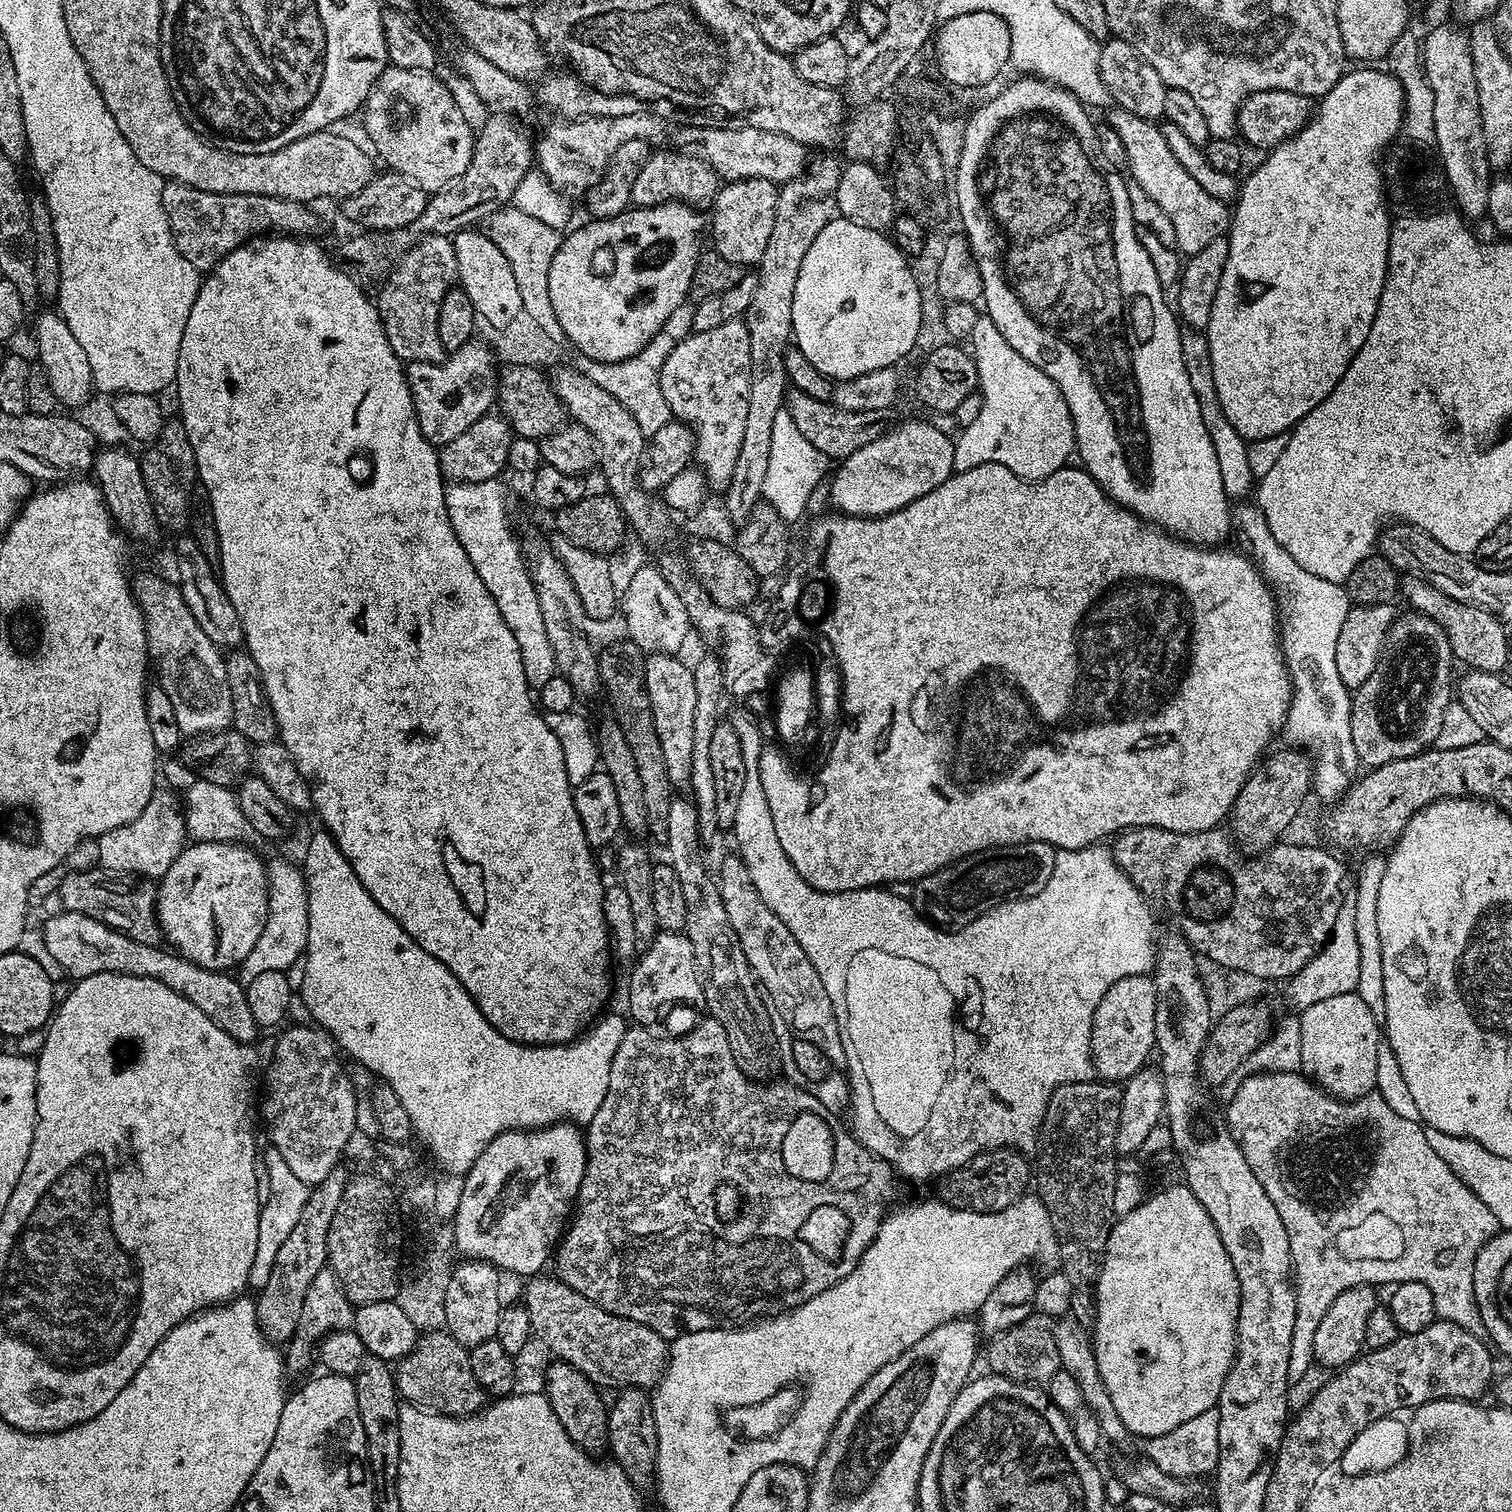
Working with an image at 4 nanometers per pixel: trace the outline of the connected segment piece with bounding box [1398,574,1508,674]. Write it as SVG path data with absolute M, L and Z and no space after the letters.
M1408 574L1399 581L1398 592L1401 597L1408 599L1409 609L1421 612L1423 616L1428 616L1438 622L1438 626L1442 626L1452 647L1453 657L1459 663L1461 660L1469 669L1503 673L1503 668L1508 664L1508 632L1504 629L1507 628L1505 621L1484 608L1456 600L1443 587L1440 589L1435 586L1440 587L1419 575Z

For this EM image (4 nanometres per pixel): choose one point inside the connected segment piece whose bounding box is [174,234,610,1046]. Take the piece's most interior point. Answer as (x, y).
(396, 685)

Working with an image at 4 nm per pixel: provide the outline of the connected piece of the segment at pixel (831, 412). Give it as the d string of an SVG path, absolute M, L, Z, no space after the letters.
M795 390L787 393L786 411L790 414L790 418L794 418L798 431L813 446L818 446L818 450L822 450L822 454L832 462L844 460L850 454L854 454L854 450L862 450L862 446L874 442L886 431L885 413L847 412L827 400L810 398L810 394L802 394Z

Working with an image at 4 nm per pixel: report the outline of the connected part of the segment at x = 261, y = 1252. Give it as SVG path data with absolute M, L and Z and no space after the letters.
M271 1146L263 1149L267 1165L267 1173L270 1174L271 1189L270 1198L266 1205L260 1206L260 1217L258 1218L258 1250L254 1250L254 1262L250 1265L248 1275L248 1288L261 1290L269 1281L270 1270L273 1269L274 1261L277 1260L278 1250L282 1247L282 1242L293 1233L294 1226L297 1225L301 1217L302 1210L305 1209L306 1200L310 1191L310 1186L302 1182L290 1170L286 1158L278 1154L278 1150Z

